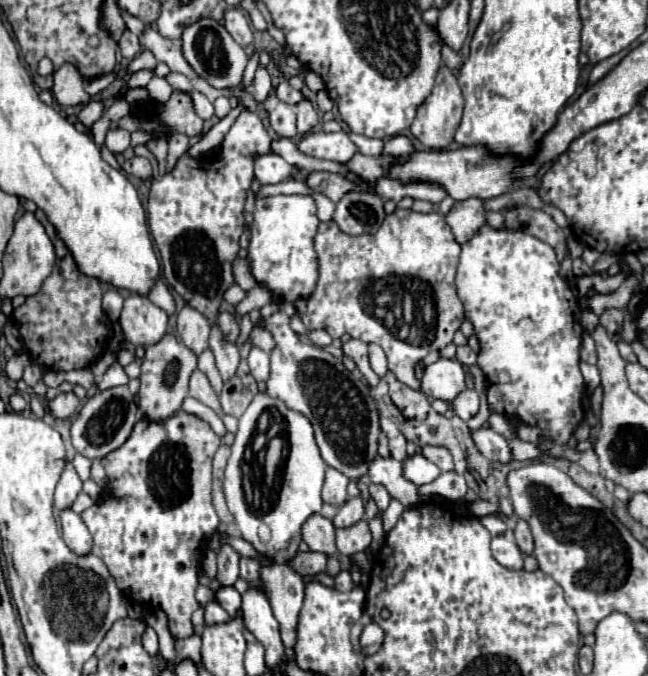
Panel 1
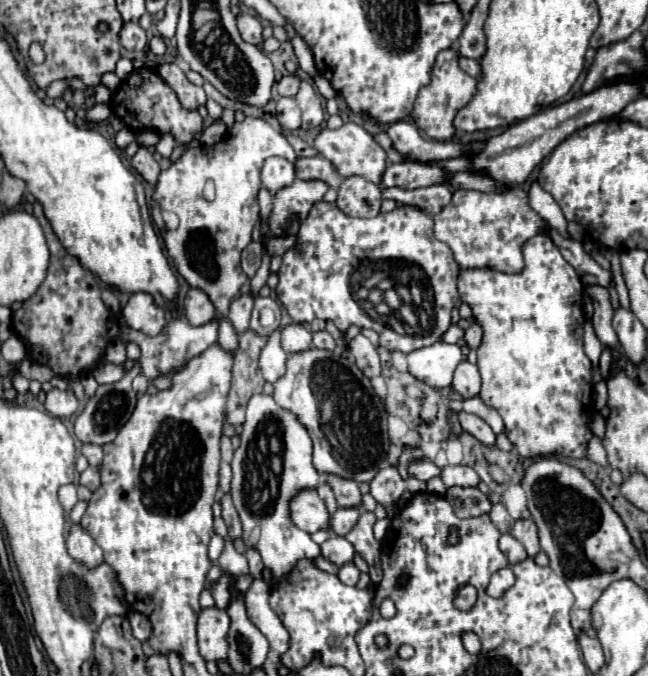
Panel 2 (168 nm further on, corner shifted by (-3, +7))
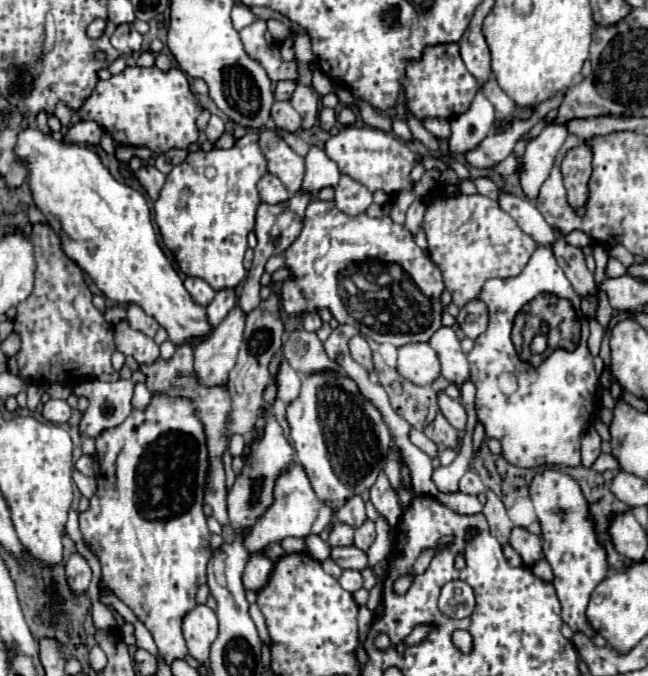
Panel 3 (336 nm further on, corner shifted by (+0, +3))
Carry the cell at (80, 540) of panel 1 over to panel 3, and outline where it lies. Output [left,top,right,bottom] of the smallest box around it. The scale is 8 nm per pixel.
[65,552,91,594]

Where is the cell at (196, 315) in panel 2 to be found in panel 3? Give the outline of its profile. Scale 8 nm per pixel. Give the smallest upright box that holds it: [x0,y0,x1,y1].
[185,276,215,306]

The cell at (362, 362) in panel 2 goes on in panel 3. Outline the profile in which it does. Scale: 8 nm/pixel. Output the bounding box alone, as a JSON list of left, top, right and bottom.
[349,336,373,372]

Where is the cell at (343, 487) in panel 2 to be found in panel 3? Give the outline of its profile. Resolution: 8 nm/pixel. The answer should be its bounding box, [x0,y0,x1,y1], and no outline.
[337,496,367,528]

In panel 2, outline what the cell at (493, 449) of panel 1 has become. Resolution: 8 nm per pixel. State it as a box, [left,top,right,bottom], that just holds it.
[460,412,496,446]

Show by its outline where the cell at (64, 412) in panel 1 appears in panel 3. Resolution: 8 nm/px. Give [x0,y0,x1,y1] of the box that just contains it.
[43,400,71,424]

